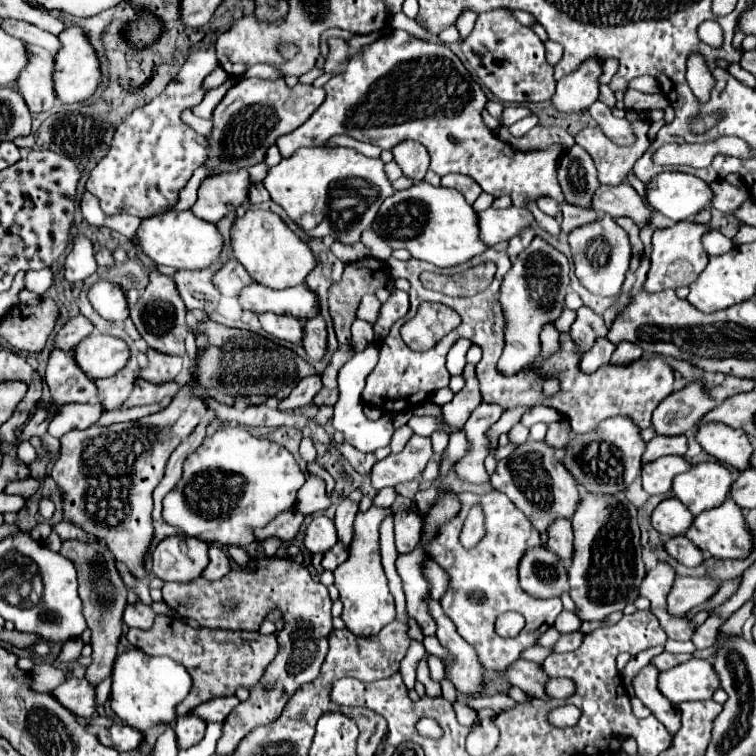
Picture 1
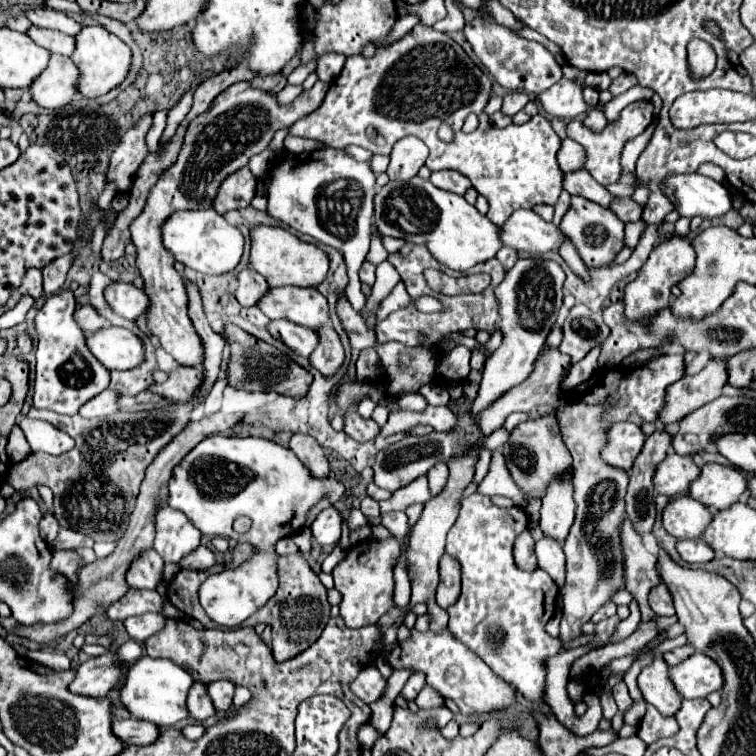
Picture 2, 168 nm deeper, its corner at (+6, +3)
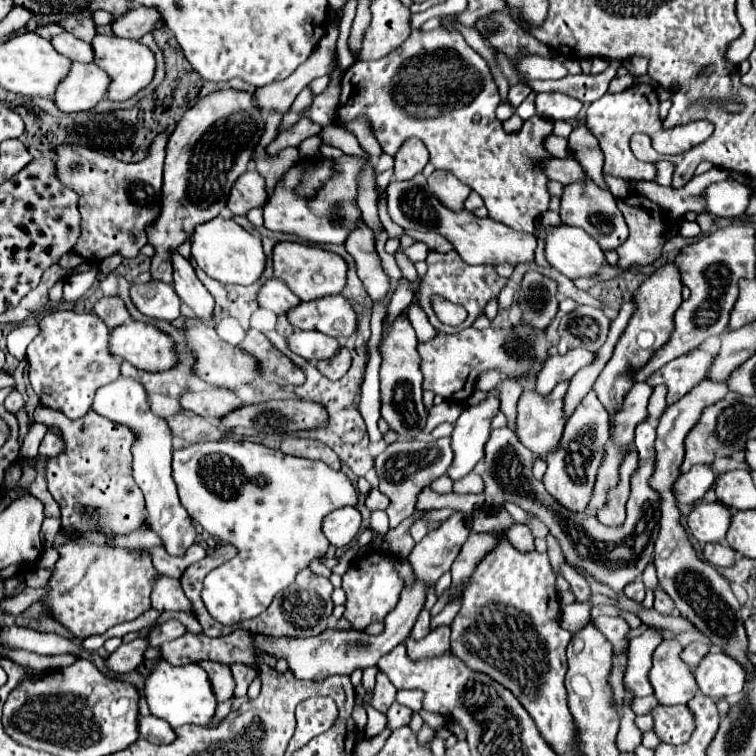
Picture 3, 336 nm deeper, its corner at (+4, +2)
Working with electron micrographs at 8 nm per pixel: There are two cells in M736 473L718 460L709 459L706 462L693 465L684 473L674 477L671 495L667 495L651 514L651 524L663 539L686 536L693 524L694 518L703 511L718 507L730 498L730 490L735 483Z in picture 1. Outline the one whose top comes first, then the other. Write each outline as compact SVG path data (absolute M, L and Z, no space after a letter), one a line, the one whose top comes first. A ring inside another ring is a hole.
M709 459L676 475L671 495L680 499L694 516L701 515L730 498L736 475L718 460Z
M667 495L651 514L651 524L663 539L686 536L695 516L673 495Z

